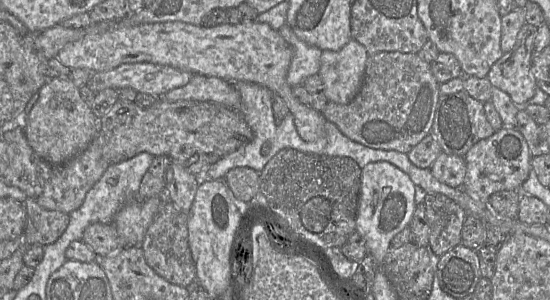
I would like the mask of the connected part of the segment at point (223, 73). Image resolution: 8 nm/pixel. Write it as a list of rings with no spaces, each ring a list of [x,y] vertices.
[[[181,21],[115,27],[101,33],[85,33],[80,39],[65,45],[57,54],[58,61],[73,69],[91,72],[108,71],[125,63],[151,62],[168,65],[193,75],[217,77],[234,82],[252,82],[269,88],[286,103],[293,115],[299,136],[306,142],[315,142],[325,136],[325,122],[321,111],[301,103],[287,82],[287,72],[293,56],[291,46],[278,30],[267,23],[241,21],[203,27]]]

